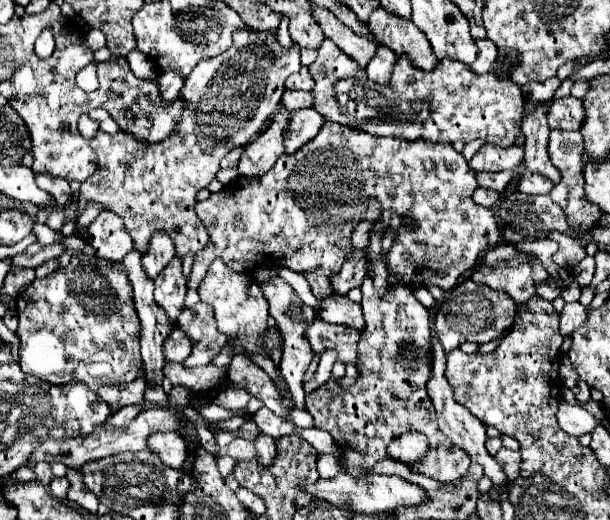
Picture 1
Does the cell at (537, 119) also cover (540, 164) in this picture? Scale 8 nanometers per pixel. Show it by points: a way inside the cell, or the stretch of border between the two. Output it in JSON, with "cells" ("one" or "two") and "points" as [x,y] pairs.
{"cells":"one","points":[[529,161]]}

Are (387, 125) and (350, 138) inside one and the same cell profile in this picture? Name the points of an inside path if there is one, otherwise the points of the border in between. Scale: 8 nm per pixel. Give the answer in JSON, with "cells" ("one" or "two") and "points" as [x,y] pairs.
{"cells":"two","points":[[328,120],[334,121],[339,125],[366,131],[377,137],[394,137],[410,142],[424,139],[433,143],[452,144]]}

